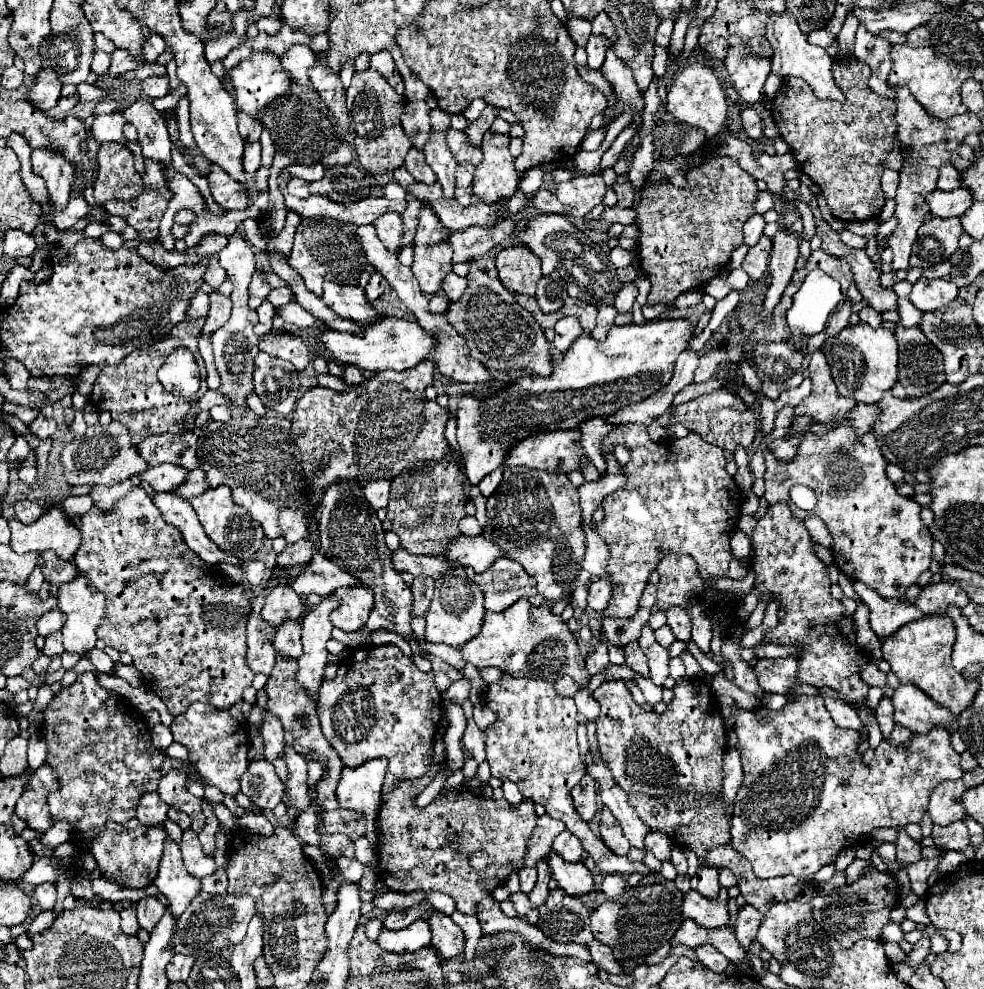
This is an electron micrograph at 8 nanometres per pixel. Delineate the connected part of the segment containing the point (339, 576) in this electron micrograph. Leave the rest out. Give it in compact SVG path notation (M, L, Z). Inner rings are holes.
M315 553L311 559L311 567L301 573L295 583L291 585L299 595L309 595L317 593L321 597L329 595L333 589L339 587L353 587L353 585L363 585L359 583L353 575L347 571L341 571L335 563L331 563L325 555Z

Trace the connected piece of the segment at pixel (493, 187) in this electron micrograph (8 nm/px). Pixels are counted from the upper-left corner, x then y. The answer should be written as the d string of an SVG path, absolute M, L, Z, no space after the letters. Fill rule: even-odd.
M489 131L481 143L483 161L475 169L473 195L493 205L503 197L511 197L519 187L519 177L509 153L509 135Z

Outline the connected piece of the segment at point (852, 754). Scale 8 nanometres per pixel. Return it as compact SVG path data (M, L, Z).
M797 695L779 711L769 707L741 711L735 719L735 733L739 737L735 747L743 763L743 783L731 817L731 847L749 859L761 879L783 875L807 879L823 865L833 863L843 849L871 839L873 829L921 823L931 791L941 781L963 775L959 753L951 747L951 735L943 727L933 727L927 735L917 733L897 747L881 743L875 749L875 759L865 763L857 751L861 745L859 731L837 727L819 695Z

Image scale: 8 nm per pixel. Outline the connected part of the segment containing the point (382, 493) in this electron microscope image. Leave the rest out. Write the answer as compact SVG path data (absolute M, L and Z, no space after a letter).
M379 479L379 481L369 483L369 485L363 489L363 491L365 491L365 499L369 501L369 505L371 505L375 511L387 507L387 501L389 501L389 487L391 487L391 481Z

